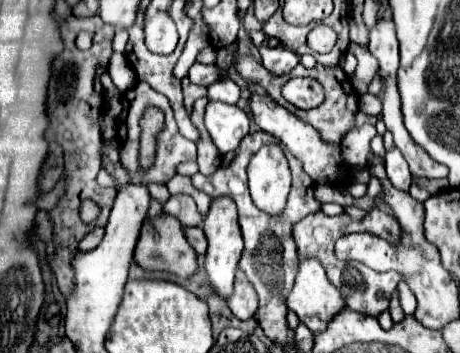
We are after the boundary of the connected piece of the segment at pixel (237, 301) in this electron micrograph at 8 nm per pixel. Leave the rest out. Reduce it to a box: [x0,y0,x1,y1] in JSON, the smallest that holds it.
[225,270,259,320]

